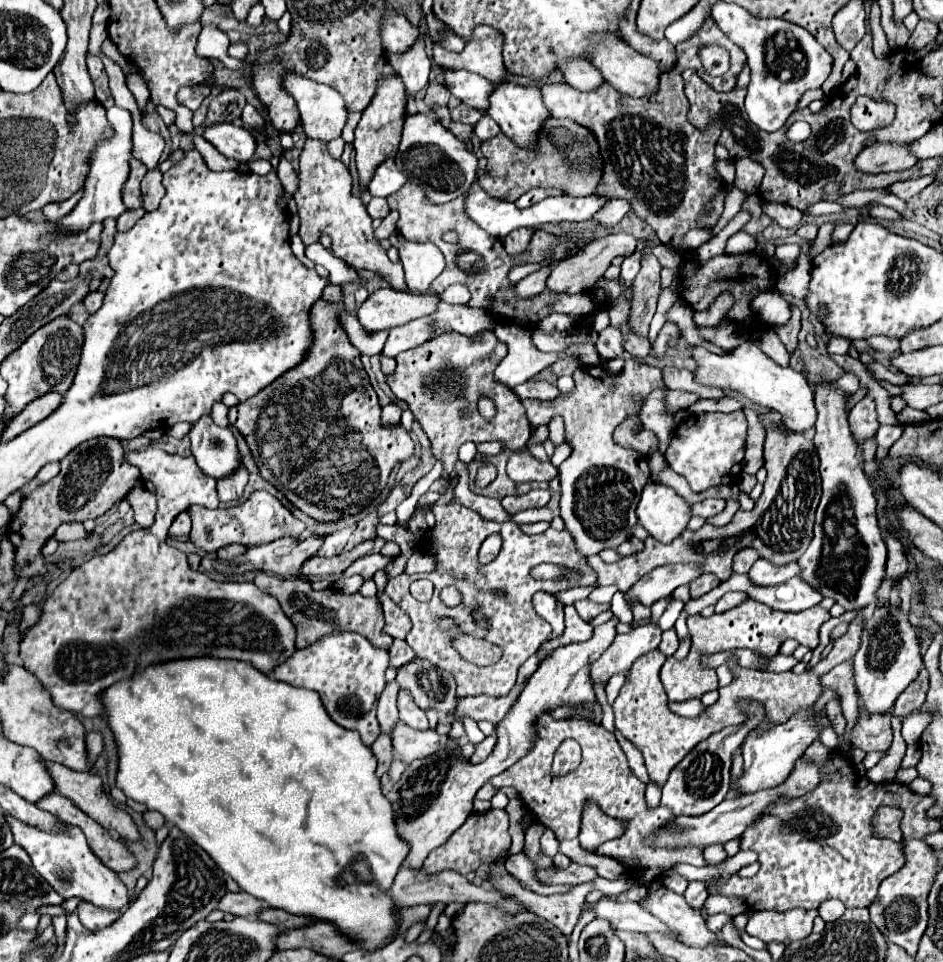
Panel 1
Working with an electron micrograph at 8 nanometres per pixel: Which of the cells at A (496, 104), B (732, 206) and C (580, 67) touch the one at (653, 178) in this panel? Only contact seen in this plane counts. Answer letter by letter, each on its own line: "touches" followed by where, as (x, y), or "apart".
A: touches (543, 102)
B: touches (721, 212)
C: touches (582, 89)

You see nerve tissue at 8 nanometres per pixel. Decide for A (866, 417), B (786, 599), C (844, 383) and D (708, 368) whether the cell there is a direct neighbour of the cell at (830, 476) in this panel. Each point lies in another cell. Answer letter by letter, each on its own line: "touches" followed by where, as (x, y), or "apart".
A: touches (850, 429)
B: touches (810, 585)
C: touches (840, 390)
D: touches (815, 408)

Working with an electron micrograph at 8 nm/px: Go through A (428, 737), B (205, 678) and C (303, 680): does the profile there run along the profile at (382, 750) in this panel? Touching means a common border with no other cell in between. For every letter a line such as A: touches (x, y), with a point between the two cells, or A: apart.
A: touches (392, 746)
B: touches (376, 762)
C: touches (374, 739)

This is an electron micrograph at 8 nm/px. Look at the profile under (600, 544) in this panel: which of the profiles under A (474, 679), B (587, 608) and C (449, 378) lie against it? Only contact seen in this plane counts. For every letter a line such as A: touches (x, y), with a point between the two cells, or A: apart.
A: touches (576, 542)
B: apart
C: touches (525, 413)

